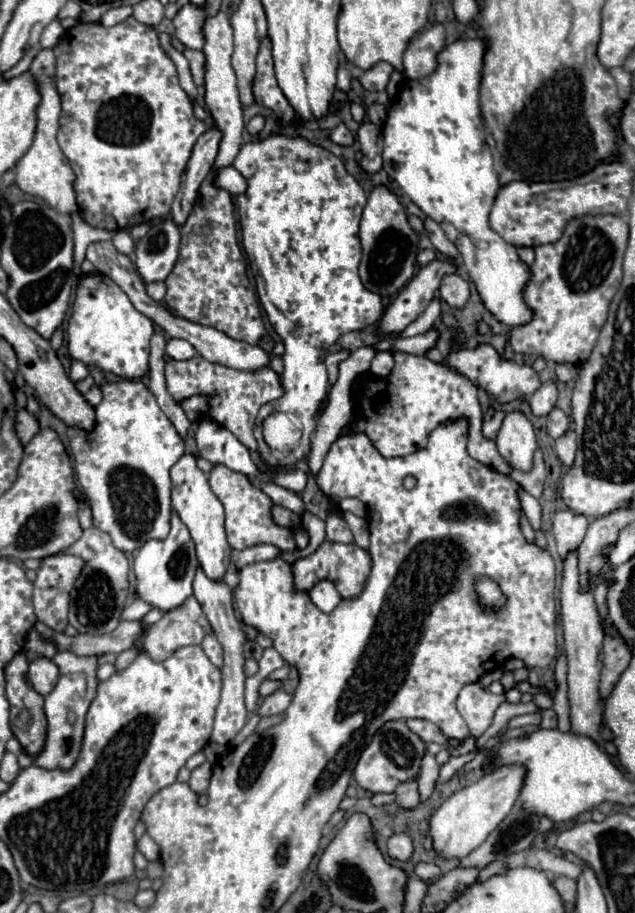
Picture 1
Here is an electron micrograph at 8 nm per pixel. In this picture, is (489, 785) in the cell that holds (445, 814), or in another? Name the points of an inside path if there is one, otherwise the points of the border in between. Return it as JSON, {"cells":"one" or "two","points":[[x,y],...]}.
{"cells":"one","points":[[458,821]]}

